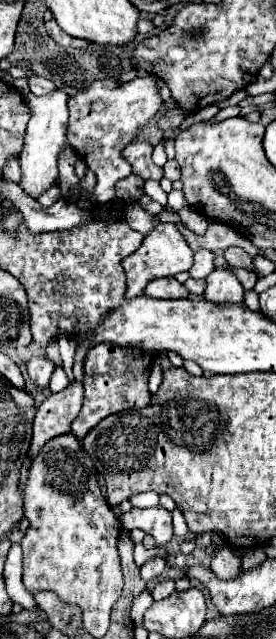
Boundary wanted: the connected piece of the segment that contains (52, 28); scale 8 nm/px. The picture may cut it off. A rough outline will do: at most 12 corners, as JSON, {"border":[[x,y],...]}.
{"border":[[54,20],[46,22],[46,32],[56,44],[86,48],[86,40],[66,36]]}

